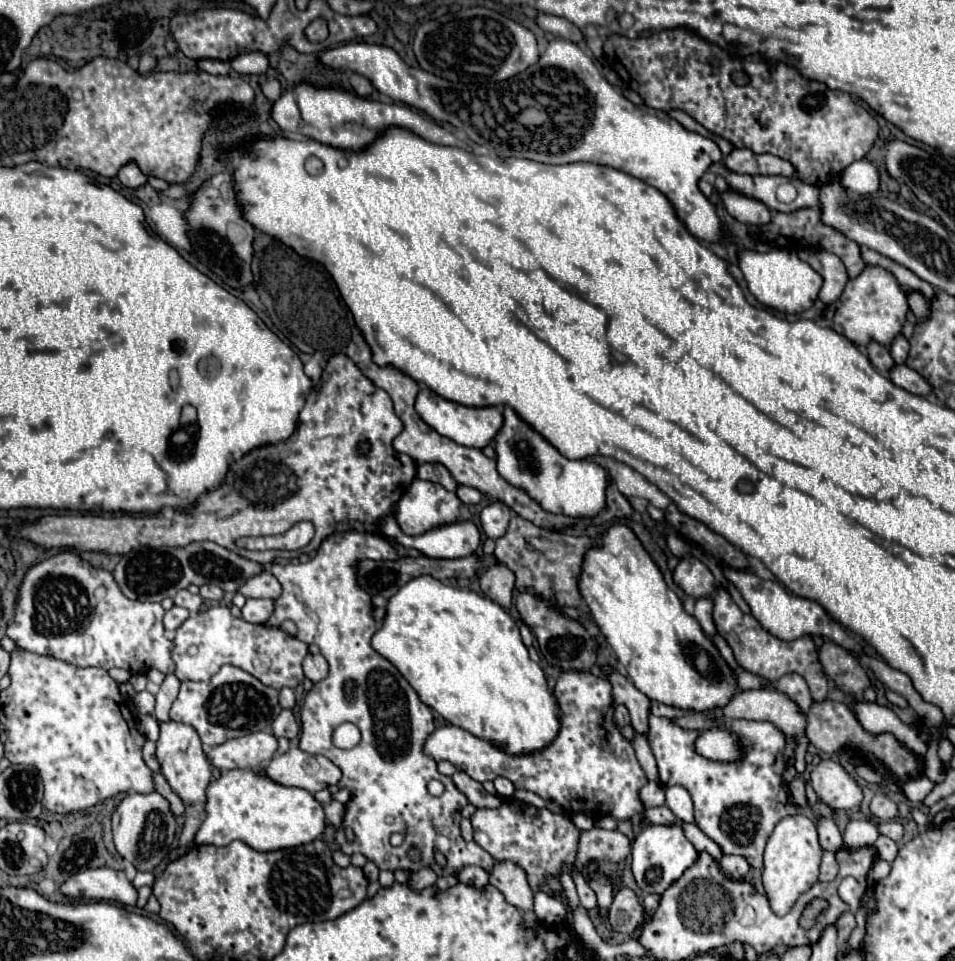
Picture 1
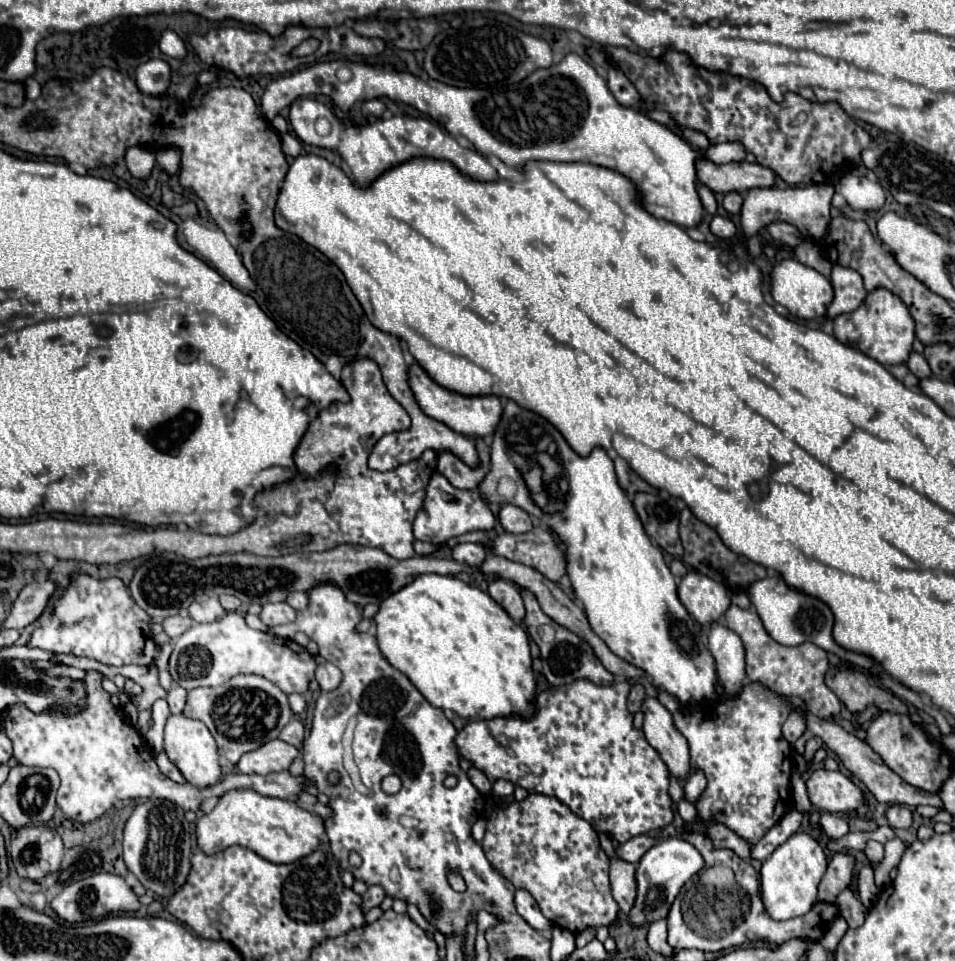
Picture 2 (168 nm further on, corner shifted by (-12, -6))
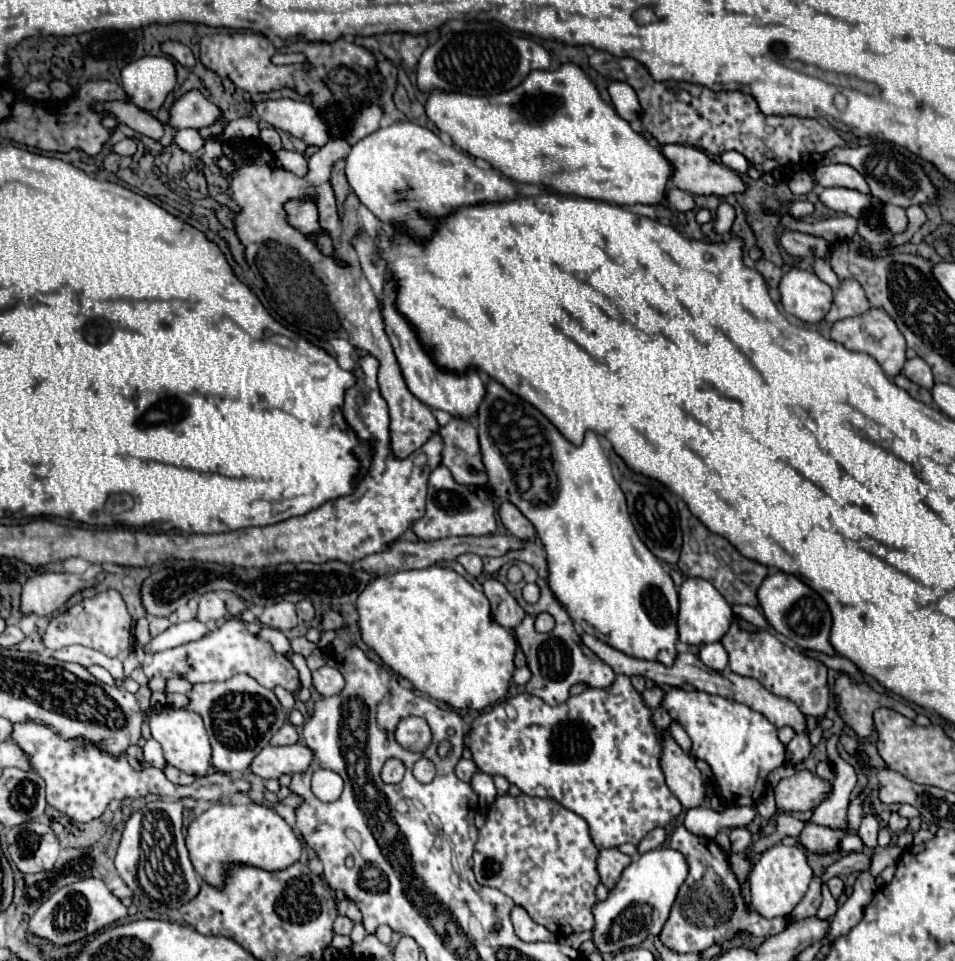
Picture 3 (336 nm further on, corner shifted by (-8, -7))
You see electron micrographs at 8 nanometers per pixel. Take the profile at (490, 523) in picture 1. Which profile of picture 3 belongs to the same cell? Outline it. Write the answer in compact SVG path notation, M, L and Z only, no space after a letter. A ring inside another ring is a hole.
M503 502L501 508L499 508L499 516L501 516L501 522L503 526L513 534L517 536L519 540L529 540L535 536L535 528L533 524L521 514L521 510L517 506L513 506L511 502Z

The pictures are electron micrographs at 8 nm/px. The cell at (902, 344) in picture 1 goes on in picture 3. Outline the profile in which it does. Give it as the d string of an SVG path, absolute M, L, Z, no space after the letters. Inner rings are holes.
M915 356L913 360L907 360L907 362L905 362L903 374L905 374L911 382L915 382L915 384L927 388L927 390L933 388L933 374L931 374L931 368L929 368L929 364L927 364L925 360L921 360L919 356Z

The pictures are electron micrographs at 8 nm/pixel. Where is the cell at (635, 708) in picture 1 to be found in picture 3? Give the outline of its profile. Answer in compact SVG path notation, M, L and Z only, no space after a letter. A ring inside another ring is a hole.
M657 708L653 712L653 722L657 728L663 730L663 756L661 766L667 778L669 790L675 794L675 798L683 804L685 810L697 808L705 804L705 782L701 778L699 768L695 766L695 760L691 760L679 744L669 734L671 716L665 708Z

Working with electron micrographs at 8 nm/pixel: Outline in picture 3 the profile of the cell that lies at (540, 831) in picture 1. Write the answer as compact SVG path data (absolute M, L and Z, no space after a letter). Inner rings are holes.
M503 794L497 796L497 800L491 804L485 824L479 830L479 840L473 852L473 872L477 884L501 890L517 906L525 908L531 920L557 936L569 936L573 932L593 928L591 908L595 904L595 888L599 884L597 856L599 850L591 840L589 824L575 812L567 810L551 798Z

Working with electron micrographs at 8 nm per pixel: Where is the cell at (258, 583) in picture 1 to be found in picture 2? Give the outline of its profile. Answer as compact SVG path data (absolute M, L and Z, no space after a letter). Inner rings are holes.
M291 591L291 595L287 595L285 599L293 609L305 609L307 607L307 595L303 595L303 591Z

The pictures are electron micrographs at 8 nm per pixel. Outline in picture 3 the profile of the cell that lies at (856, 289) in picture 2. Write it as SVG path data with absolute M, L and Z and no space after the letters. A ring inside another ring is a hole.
M847 280L835 292L833 306L827 312L825 320L833 324L833 322L843 320L843 318L849 318L849 316L861 316L869 308L871 308L871 304L869 304L869 300L867 300L865 290L861 288L861 284L855 282L855 280Z

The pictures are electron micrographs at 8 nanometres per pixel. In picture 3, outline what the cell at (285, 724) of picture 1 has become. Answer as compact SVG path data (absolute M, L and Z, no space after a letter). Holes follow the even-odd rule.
M285 724L273 738L271 746L285 746L285 744L295 744L297 742L297 732L293 724Z

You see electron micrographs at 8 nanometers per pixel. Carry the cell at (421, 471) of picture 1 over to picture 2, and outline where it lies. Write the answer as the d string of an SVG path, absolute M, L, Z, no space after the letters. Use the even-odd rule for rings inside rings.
M477 439L475 443L477 443L477 449L479 449L479 457L481 457L481 467L477 467L477 469L467 467L453 453L441 453L439 455L437 471L441 475L445 475L447 481L453 487L473 491L473 489L477 489L477 485L483 481L483 477L491 469L491 457L489 457L491 455L491 447L483 439Z

